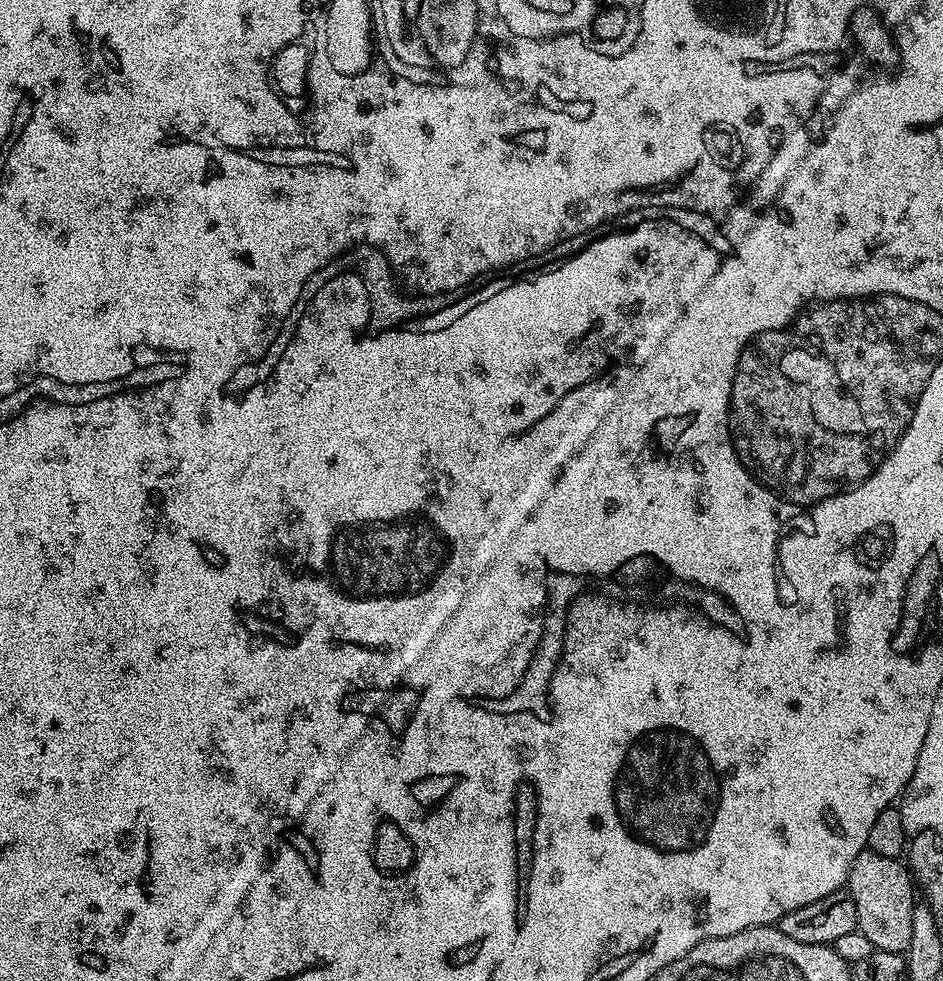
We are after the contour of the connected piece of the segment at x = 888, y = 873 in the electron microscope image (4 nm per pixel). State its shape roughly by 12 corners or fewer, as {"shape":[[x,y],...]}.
{"shape":[[865,850],[846,891],[877,952],[907,953],[914,881]]}

